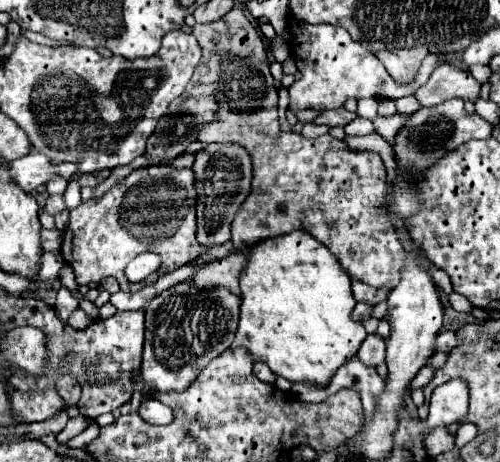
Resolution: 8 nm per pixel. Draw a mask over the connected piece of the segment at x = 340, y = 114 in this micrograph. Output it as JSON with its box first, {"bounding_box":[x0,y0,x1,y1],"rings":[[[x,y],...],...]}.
{"bounding_box":[312,108,356,126],"rings":[[[336,108],[336,110],[320,112],[312,122],[314,124],[326,124],[326,126],[346,126],[354,118],[356,118],[354,112],[348,112],[346,108]]]}

